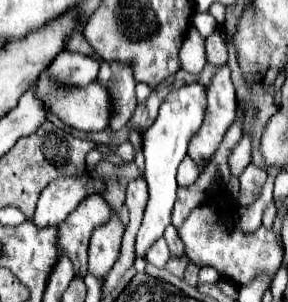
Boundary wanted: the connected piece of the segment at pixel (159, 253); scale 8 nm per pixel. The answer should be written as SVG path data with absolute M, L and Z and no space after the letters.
M162 237L147 251L146 260L148 263L157 266L157 268L163 268L170 256L166 240Z

